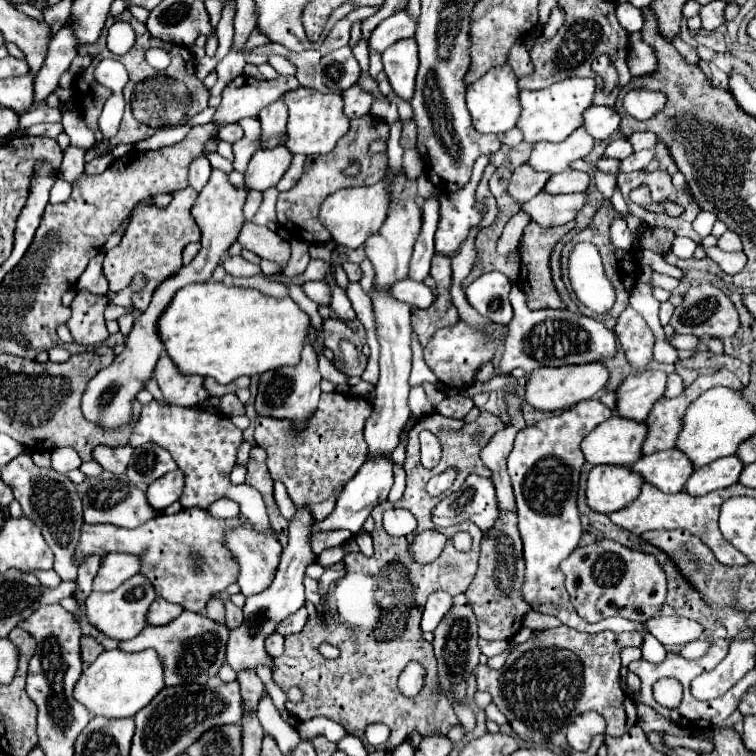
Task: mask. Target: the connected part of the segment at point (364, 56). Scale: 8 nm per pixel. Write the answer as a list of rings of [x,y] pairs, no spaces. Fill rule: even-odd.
[[[361,38],[356,46],[352,48],[352,52],[360,65],[361,72],[367,72],[369,69],[369,52],[366,40]]]

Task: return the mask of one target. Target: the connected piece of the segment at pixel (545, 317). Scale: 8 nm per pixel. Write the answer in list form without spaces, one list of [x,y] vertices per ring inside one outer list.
[[[516,285],[510,291],[510,303],[514,307],[514,319],[508,325],[506,349],[500,361],[500,369],[506,373],[510,373],[516,367],[522,367],[526,373],[532,373],[538,367],[582,365],[612,359],[616,355],[614,331],[592,317],[570,313],[566,309],[532,311],[526,305],[524,293]]]

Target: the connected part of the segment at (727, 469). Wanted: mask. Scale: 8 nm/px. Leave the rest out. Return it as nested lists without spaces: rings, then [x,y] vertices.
[[[736,455],[716,459],[716,463],[708,463],[708,467],[696,469],[692,473],[692,477],[686,481],[684,491],[688,495],[702,497],[702,495],[706,495],[710,491],[730,487],[732,483],[738,481],[738,477],[742,473],[742,467],[744,465],[740,465],[740,459]]]

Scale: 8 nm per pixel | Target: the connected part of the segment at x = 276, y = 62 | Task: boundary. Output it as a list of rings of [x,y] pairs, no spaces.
[[[270,55],[268,59],[270,59],[270,65],[272,65],[280,75],[296,75],[296,67],[294,67],[290,61],[286,61],[284,57],[280,57],[280,55]]]

